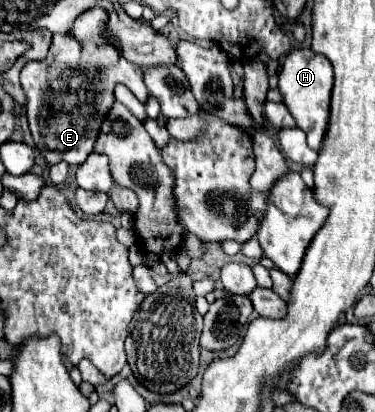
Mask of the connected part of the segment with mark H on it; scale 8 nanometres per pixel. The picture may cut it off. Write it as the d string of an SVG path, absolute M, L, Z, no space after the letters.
M293 49L285 57L285 61L279 69L279 91L283 95L283 103L287 105L289 113L297 121L297 127L307 133L309 147L315 151L319 151L323 135L327 131L331 89L333 89L333 69L331 69L331 63L327 61L327 57L323 57L319 53L311 53L309 49Z

